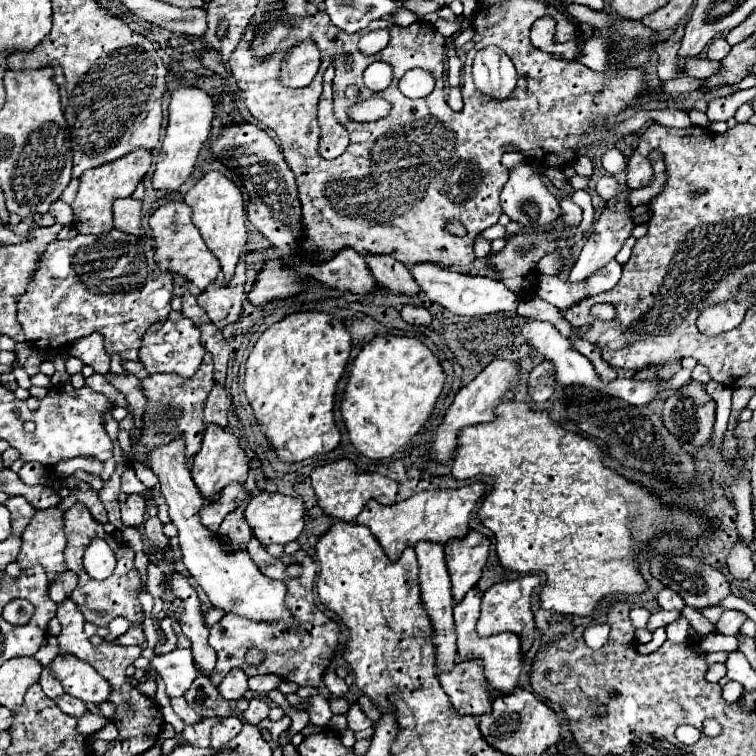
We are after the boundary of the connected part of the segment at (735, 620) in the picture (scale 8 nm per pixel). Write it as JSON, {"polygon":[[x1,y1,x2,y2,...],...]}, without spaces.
{"polygon":[[724,610,720,620,716,622,716,632,718,634,724,634,724,636,736,636,740,626,744,624,746,616,742,612,736,612,736,610]]}

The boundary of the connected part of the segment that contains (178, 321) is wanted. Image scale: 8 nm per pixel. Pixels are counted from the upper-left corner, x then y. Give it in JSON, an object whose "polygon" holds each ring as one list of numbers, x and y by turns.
{"polygon":[[170,312,164,324,154,324,152,328,148,328,140,346,140,362,144,364,148,374,174,372,188,378,198,370,204,354,206,350,200,346,200,330,192,324,192,320,184,318,182,312]]}

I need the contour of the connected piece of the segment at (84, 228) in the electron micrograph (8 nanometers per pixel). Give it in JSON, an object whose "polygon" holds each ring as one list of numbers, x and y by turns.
{"polygon":[[134,150,134,152,126,154,120,160,114,160,110,164,100,166,100,168,84,172,82,178,80,178,76,200,72,202,72,210,74,210,74,224,72,226,80,234,104,234,104,232,112,230,114,228,114,222,112,222,112,202,116,198,132,196,136,186,138,186,138,182,146,176,150,164,152,164,152,152,148,152,148,150]]}

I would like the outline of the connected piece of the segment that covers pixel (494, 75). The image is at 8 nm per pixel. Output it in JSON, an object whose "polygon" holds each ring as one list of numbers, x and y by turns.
{"polygon":[[482,48,472,64,472,76,480,92,492,98,508,98,516,86,516,70,502,48]]}

